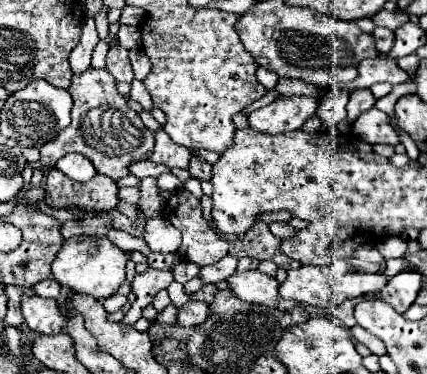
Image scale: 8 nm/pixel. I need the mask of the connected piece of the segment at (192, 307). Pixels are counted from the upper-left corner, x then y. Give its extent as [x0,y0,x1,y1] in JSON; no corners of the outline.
[178,300,208,326]

